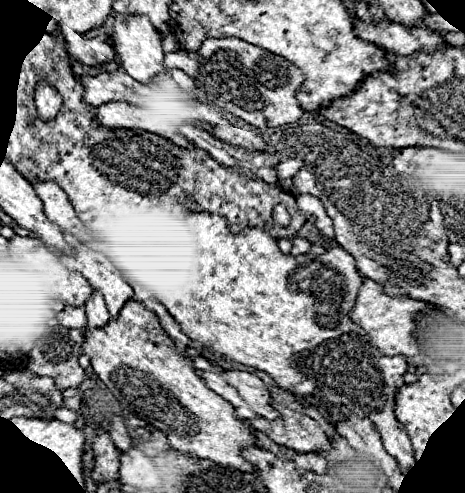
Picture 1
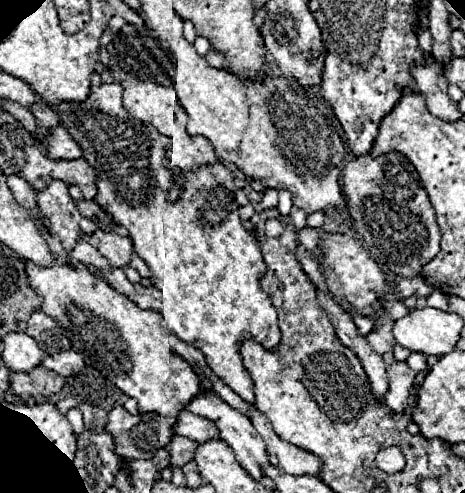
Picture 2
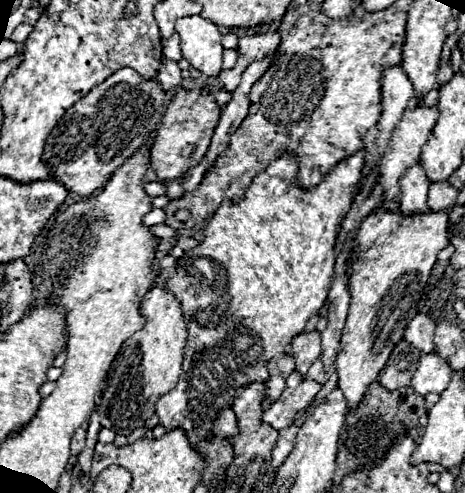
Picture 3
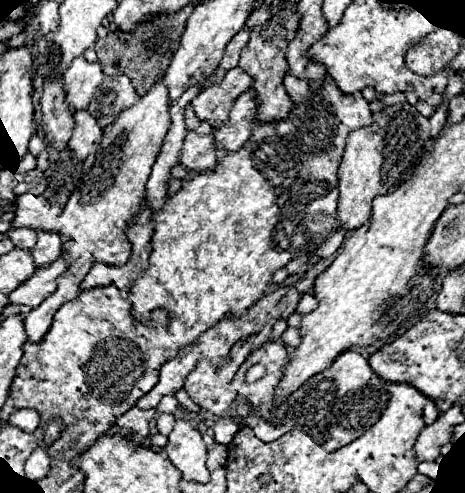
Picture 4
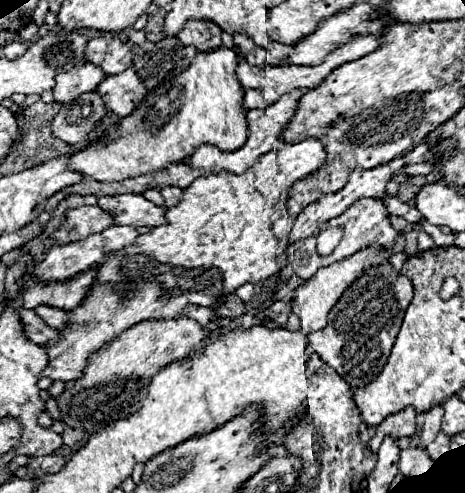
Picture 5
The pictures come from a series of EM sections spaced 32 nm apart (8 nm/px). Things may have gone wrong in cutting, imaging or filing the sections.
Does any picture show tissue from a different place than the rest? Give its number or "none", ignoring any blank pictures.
none

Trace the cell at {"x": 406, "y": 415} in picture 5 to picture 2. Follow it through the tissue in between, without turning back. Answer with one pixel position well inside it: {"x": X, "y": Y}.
{"x": 432, "y": 86}

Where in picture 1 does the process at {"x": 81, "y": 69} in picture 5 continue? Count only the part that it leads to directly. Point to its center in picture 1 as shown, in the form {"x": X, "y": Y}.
{"x": 138, "y": 471}

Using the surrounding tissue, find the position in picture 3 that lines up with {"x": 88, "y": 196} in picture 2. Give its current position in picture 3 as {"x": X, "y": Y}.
{"x": 264, "y": 389}

